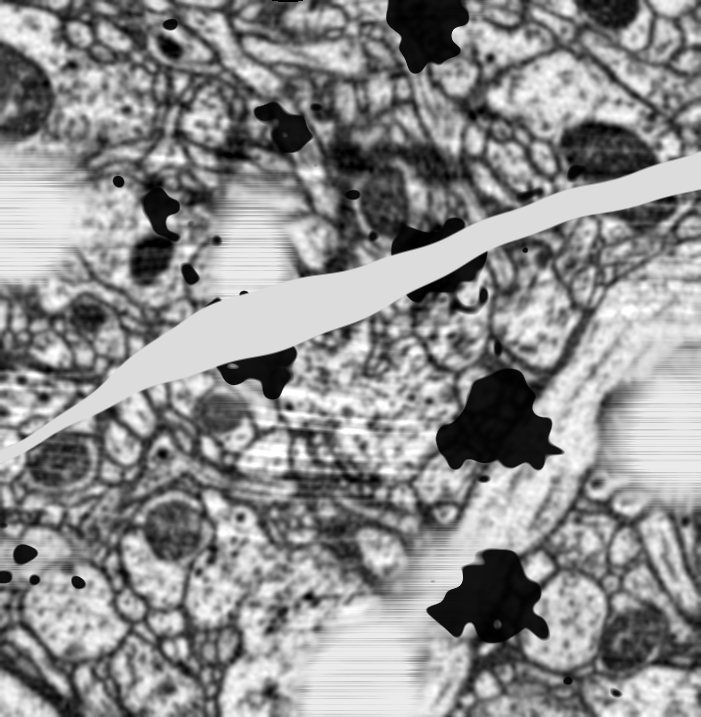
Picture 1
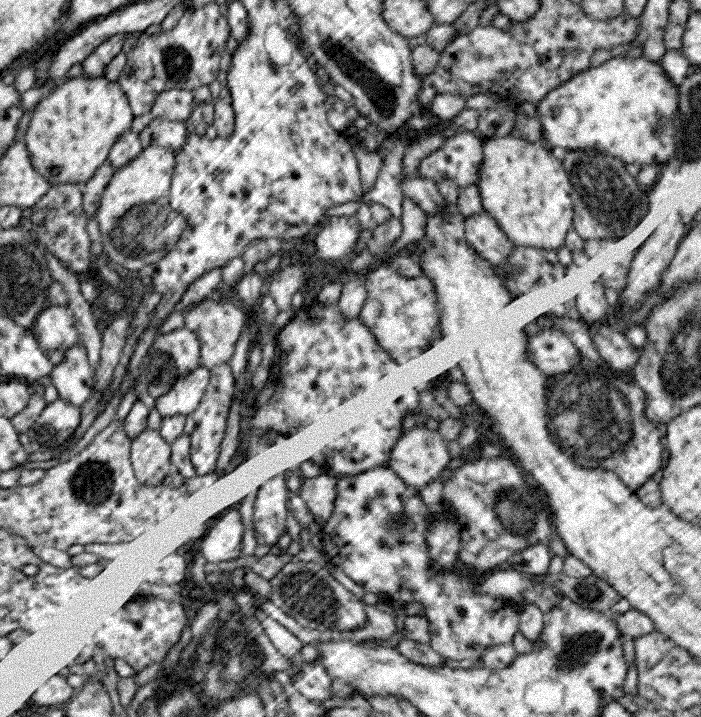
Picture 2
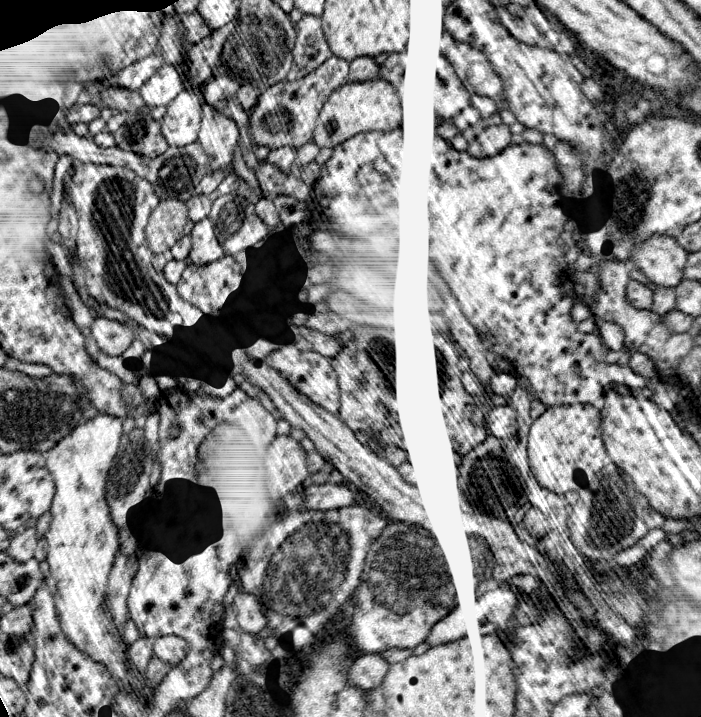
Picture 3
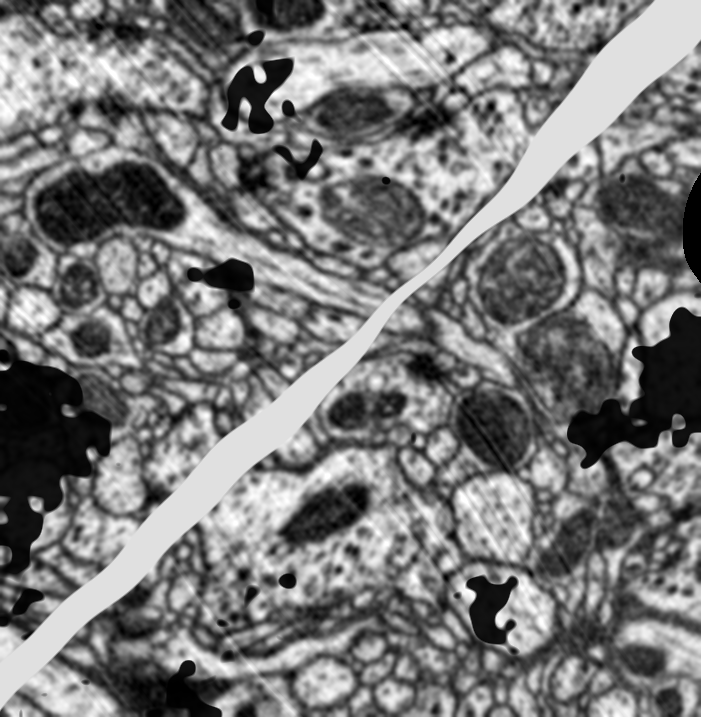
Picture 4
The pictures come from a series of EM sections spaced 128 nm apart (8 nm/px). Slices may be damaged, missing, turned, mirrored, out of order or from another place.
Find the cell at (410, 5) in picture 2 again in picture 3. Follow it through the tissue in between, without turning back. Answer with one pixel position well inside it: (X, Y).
(661, 256)

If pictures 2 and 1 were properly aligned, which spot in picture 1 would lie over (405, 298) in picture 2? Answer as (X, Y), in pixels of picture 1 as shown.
(452, 489)

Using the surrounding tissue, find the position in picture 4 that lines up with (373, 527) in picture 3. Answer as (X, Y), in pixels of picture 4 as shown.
(505, 339)

